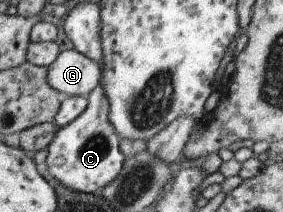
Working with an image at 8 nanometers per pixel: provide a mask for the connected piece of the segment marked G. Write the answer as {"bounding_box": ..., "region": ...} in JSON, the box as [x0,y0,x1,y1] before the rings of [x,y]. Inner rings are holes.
{"bounding_box":[46,48,100,97],"region":[[[74,48],[62,49],[46,72],[47,85],[64,97],[86,97],[100,80],[99,65]]]}

